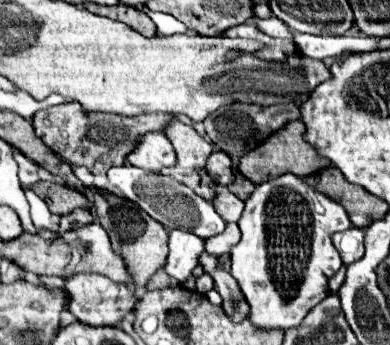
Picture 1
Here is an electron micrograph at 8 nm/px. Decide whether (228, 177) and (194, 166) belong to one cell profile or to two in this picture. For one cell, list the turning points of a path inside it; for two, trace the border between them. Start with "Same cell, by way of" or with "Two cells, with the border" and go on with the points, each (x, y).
Two cells, with the border (214, 148), (206, 162), (206, 172), (217, 185)

